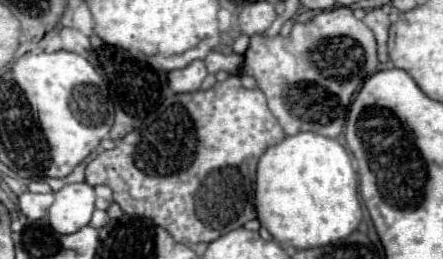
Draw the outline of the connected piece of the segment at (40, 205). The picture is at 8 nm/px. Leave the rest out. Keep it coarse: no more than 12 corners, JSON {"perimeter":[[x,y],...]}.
{"perimeter":[[20,194],[20,210],[28,220],[48,214],[54,194]]}

